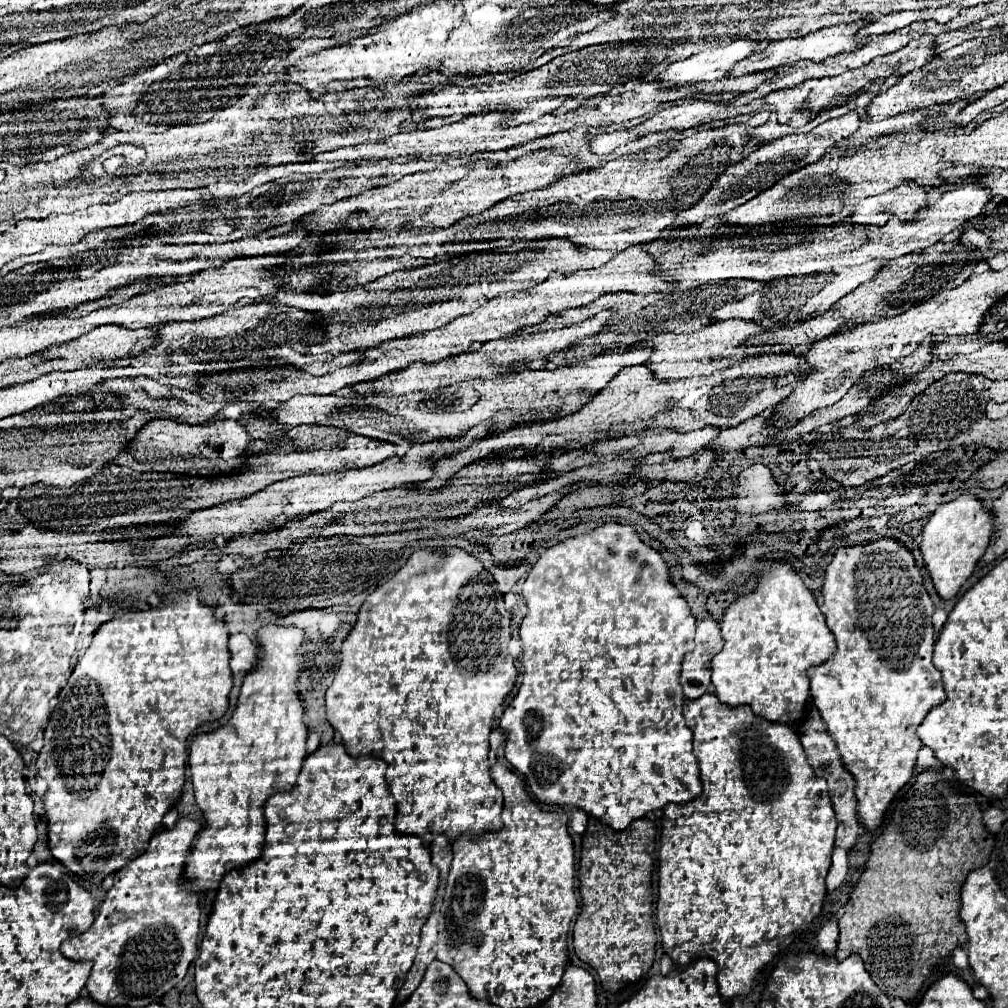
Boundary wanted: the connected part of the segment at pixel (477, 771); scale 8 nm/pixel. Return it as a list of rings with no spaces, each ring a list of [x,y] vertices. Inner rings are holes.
[[[452,547],[450,551],[432,551],[432,549],[418,549],[414,551],[402,569],[382,587],[378,587],[374,593],[370,593],[364,601],[364,605],[358,611],[358,621],[348,633],[348,637],[342,641],[342,661],[336,669],[334,681],[330,689],[326,691],[326,715],[328,721],[336,731],[342,735],[342,743],[346,751],[352,757],[358,757],[362,753],[376,753],[382,757],[390,767],[386,769],[386,781],[390,785],[390,793],[396,799],[398,815],[396,815],[396,829],[400,833],[408,835],[424,835],[424,833],[446,833],[448,837],[460,837],[466,833],[478,835],[486,831],[498,831],[502,827],[502,793],[500,787],[492,781],[488,769],[488,735],[492,731],[492,717],[498,705],[502,705],[504,697],[514,689],[516,685],[516,663],[514,657],[508,653],[508,641],[512,637],[510,629],[510,613],[504,607],[502,593],[498,591],[498,585],[490,571],[482,565],[482,561],[468,553],[462,547]]]

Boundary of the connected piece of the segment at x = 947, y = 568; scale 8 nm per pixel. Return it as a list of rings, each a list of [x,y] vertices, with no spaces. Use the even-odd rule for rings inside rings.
[[[960,495],[948,503],[940,503],[930,515],[928,523],[922,529],[920,549],[924,563],[932,575],[934,587],[942,599],[952,599],[972,575],[976,563],[982,559],[990,543],[994,519],[996,515],[984,507],[982,499],[976,499],[974,495]]]

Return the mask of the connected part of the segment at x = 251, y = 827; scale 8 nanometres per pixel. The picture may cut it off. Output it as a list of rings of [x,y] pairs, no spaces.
[[[268,623],[258,629],[258,659],[252,671],[244,675],[244,683],[238,695],[236,709],[232,717],[210,733],[198,733],[190,743],[190,771],[196,793],[196,803],[204,811],[206,827],[198,835],[194,847],[188,851],[184,877],[194,881],[196,891],[218,889],[224,873],[240,869],[260,857],[264,845],[264,801],[282,789],[292,789],[298,779],[298,771],[306,757],[306,737],[308,727],[304,723],[304,701],[298,693],[300,681],[300,653],[310,643],[302,629],[292,625],[282,627]]]

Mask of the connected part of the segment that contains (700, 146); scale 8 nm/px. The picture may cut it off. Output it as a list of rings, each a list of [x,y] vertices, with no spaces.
[[[726,125],[726,127],[716,127],[716,129],[704,129],[704,131],[698,131],[686,139],[672,139],[672,141],[666,141],[662,145],[666,145],[666,149],[660,149],[658,151],[664,151],[666,155],[660,157],[660,159],[648,159],[648,153],[646,151],[638,151],[638,153],[630,153],[630,155],[622,155],[614,161],[608,161],[604,163],[602,167],[598,169],[592,169],[592,171],[580,171],[580,173],[572,173],[572,175],[566,175],[558,181],[554,181],[552,185],[544,187],[544,189],[536,189],[536,191],[528,191],[528,193],[522,193],[522,195],[516,195],[516,197],[510,197],[506,201],[500,201],[498,205],[486,209],[484,213],[478,213],[476,217],[464,217],[460,221],[456,221],[454,225],[446,227],[446,229],[428,229],[428,231],[422,231],[422,233],[416,233],[414,235],[414,245],[420,245],[420,243],[452,243],[452,241],[482,241],[482,239],[500,239],[500,237],[506,237],[506,239],[546,239],[546,237],[568,237],[574,245],[580,245],[582,249],[610,249],[610,251],[624,251],[628,249],[630,245],[636,245],[636,243],[648,243],[648,241],[656,241],[658,239],[658,233],[662,233],[664,229],[668,229],[672,223],[674,223],[674,217],[676,213],[682,213],[684,209],[690,209],[692,205],[696,205],[696,201],[700,201],[700,197],[704,197],[704,193],[710,189],[712,181],[716,177],[720,177],[720,173],[724,173],[724,169],[736,161],[740,161],[744,157],[744,151],[750,143],[750,137],[748,133],[742,133],[740,135],[740,125]]]

